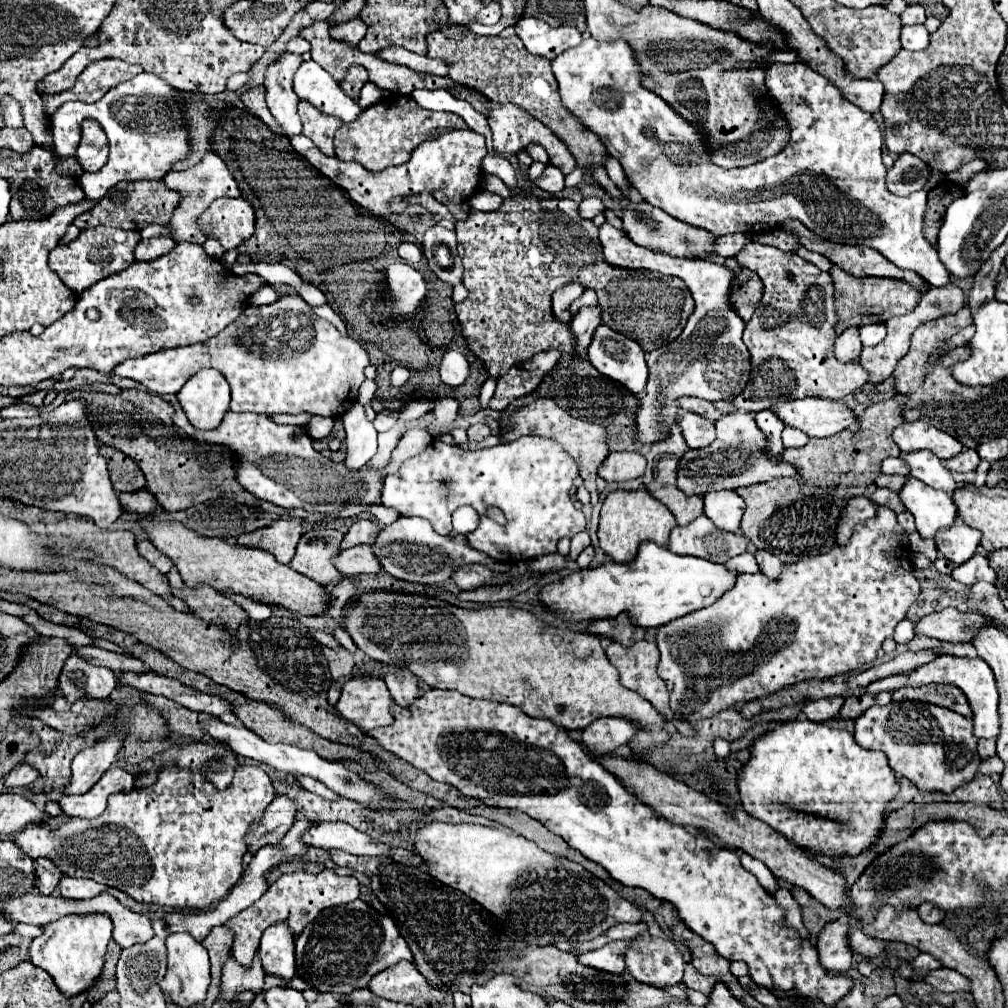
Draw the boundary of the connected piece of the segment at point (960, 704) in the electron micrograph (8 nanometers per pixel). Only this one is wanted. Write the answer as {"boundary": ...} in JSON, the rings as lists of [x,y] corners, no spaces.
{"boundary":[[[924,685],[924,687],[902,687],[892,693],[892,701],[924,701],[952,709],[966,719],[972,719],[972,709],[966,695],[956,685]]]}

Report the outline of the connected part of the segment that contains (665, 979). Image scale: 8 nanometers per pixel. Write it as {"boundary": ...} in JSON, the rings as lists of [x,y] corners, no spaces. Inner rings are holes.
{"boundary":[[[642,933],[628,949],[626,969],[640,983],[668,987],[682,981],[684,955],[670,939]]]}

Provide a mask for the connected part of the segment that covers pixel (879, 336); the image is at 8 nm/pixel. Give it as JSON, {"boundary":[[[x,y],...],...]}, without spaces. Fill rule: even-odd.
{"boundary":[[[864,325],[862,327],[862,345],[878,345],[886,337],[884,325]]]}

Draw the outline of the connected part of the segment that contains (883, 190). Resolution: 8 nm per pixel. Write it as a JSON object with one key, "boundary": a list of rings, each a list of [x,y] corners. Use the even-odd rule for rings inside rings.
{"boundary":[[[588,37],[578,47],[572,47],[558,55],[552,61],[552,73],[558,81],[562,105],[602,139],[606,151],[620,161],[630,185],[644,199],[648,199],[650,205],[664,209],[678,221],[704,227],[716,235],[737,232],[757,234],[767,229],[756,227],[758,223],[778,227],[782,219],[794,217],[800,219],[810,231],[828,241],[872,247],[886,259],[890,259],[896,267],[918,273],[934,287],[946,285],[950,281],[950,273],[940,263],[934,245],[930,245],[924,237],[926,193],[944,175],[936,169],[930,169],[934,179],[924,191],[916,191],[908,197],[892,195],[886,187],[886,167],[880,157],[880,123],[872,113],[862,111],[860,107],[850,103],[832,81],[828,81],[806,63],[770,63],[764,69],[770,99],[776,111],[786,117],[786,123],[790,127],[790,141],[778,155],[738,169],[722,169],[714,165],[708,155],[708,139],[702,135],[702,131],[686,121],[680,113],[676,113],[662,97],[642,85],[644,75],[640,71],[640,63],[634,55],[634,49],[624,39],[598,41],[594,37]]]}

